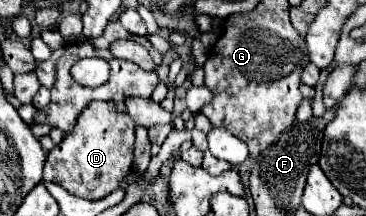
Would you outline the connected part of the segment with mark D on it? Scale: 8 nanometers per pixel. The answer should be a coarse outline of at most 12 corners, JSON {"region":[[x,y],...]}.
{"region":[[91,101],[43,179],[103,199],[131,173],[135,123]]}

